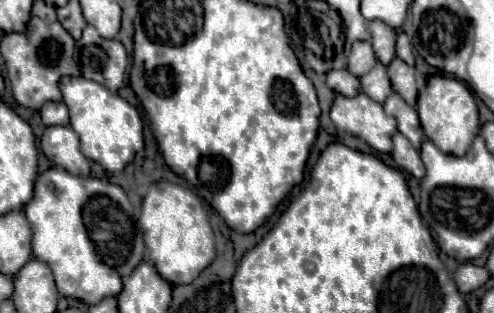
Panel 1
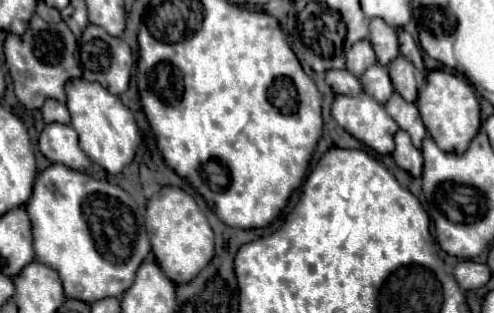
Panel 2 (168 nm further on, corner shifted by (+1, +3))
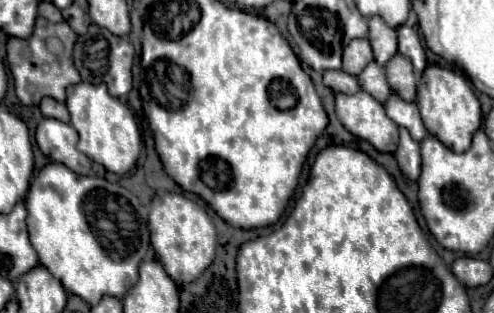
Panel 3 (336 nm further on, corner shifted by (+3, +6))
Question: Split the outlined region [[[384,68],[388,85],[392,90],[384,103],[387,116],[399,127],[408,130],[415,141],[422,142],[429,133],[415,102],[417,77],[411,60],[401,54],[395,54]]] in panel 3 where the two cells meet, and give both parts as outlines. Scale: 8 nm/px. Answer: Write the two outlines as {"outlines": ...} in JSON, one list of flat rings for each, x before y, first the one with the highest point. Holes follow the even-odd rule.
{"outlines":[[[395,54,384,68,392,93,399,94,399,97,407,102,415,101,417,77,411,60,401,54]],[[391,93,384,103,384,110,393,122,408,130,409,135,415,141,422,142,429,134,425,129,419,107,415,101,407,102,399,97,399,94]]]}

